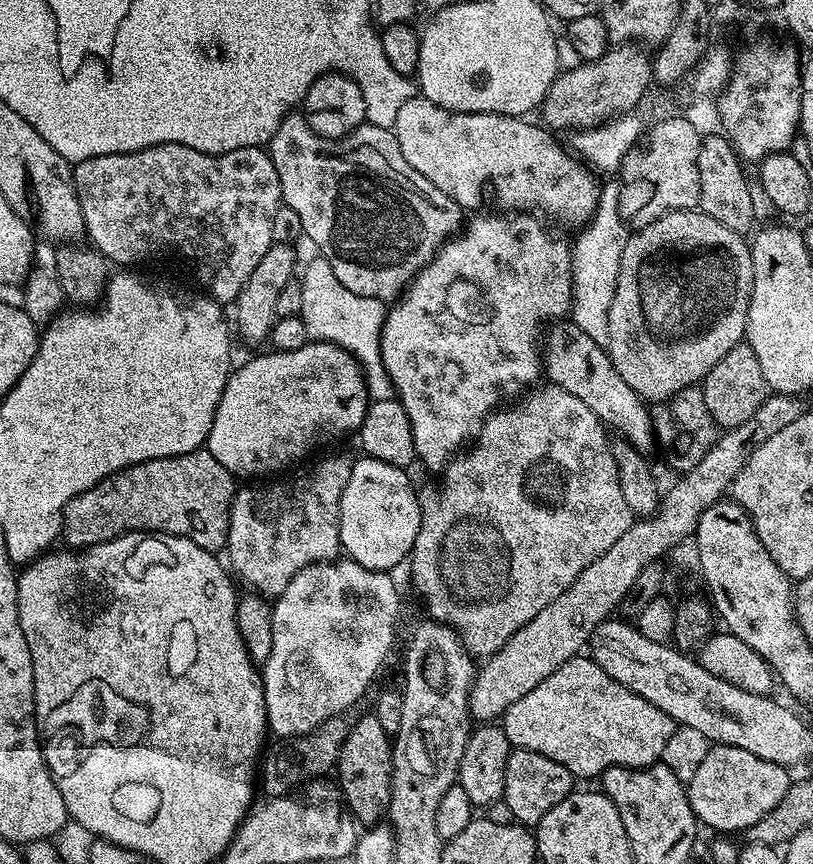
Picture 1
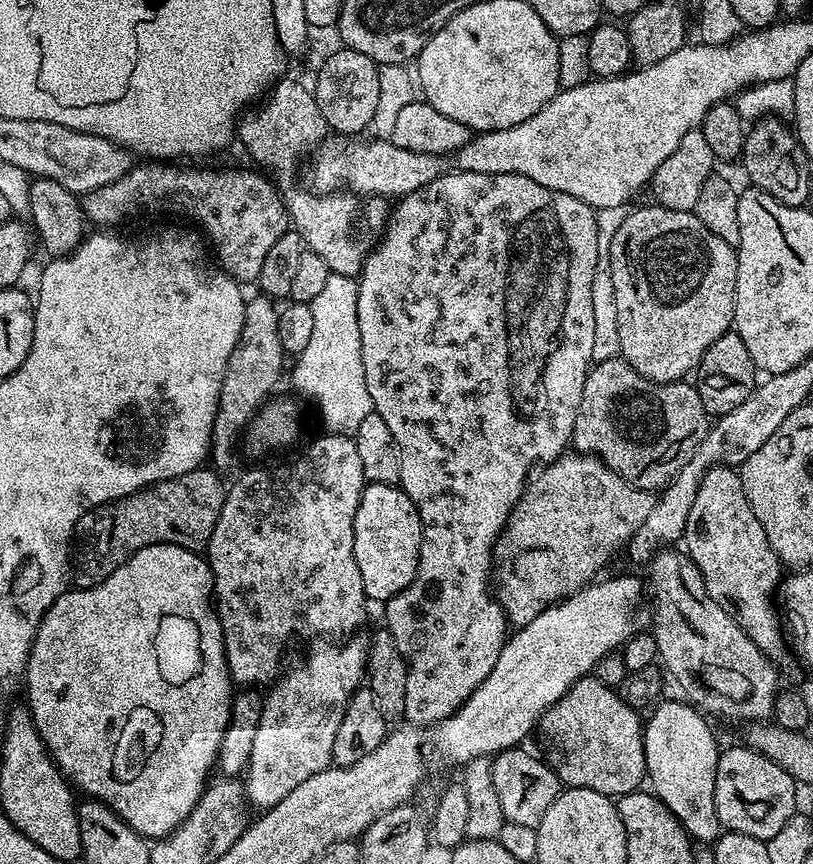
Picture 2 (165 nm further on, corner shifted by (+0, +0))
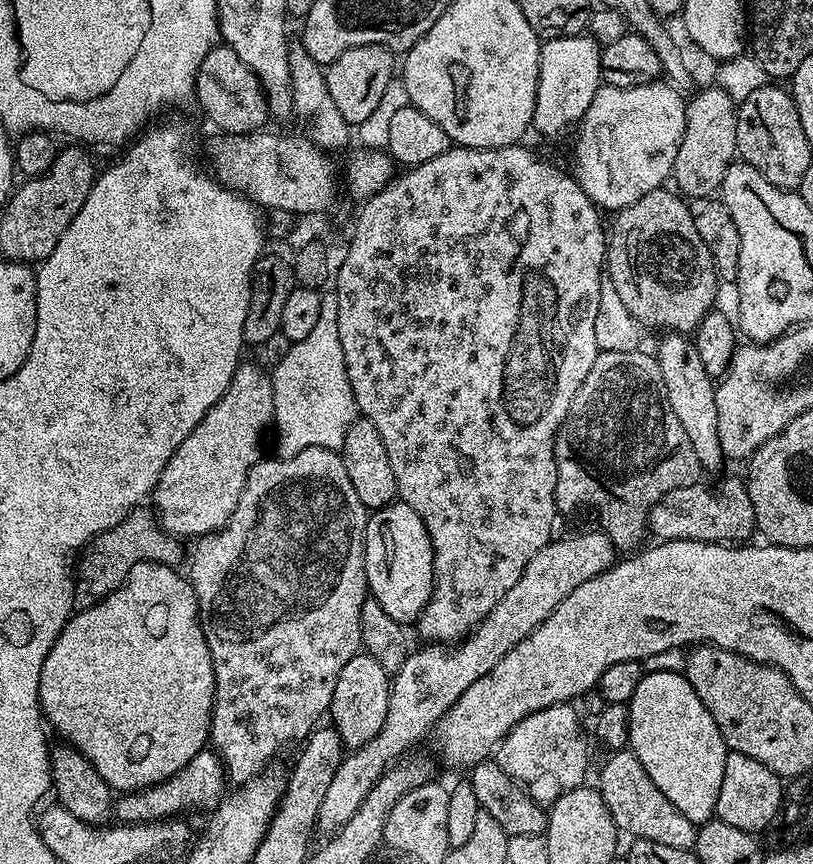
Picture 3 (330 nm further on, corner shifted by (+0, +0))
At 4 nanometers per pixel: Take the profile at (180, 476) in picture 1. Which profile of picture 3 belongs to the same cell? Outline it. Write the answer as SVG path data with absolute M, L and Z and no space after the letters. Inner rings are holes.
M137 506L118 522L118 526L110 526L102 534L93 536L84 545L78 563L74 569L74 598L73 609L89 608L105 600L110 593L123 586L124 580L130 574L135 564L154 562L155 564L179 565L179 560L186 556L179 539L168 535L160 527L160 521L151 507Z

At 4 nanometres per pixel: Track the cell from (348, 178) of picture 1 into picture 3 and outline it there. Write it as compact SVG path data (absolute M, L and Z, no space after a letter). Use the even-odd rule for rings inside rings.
M217 46L202 58L202 66L196 75L195 103L200 103L200 108L217 124L221 133L242 135L244 133L259 132L269 123L268 103L264 97L264 88L260 80L234 54L234 50L227 46Z

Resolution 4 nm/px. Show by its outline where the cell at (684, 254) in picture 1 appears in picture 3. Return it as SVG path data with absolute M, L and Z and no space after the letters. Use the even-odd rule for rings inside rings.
M661 186L650 190L650 194L642 194L642 198L638 198L638 202L634 202L630 206L619 209L615 213L616 221L613 222L612 228L610 224L610 235L606 240L606 276L607 279L614 282L614 290L618 290L622 302L626 302L626 310L630 310L630 314L645 329L648 328L664 328L668 334L692 334L695 333L697 326L702 322L702 318L707 312L713 311L716 300L716 284L718 285L718 277L714 270L714 262L710 250L706 250L706 242L702 242L702 238L698 234L698 230L694 230L694 218L692 217L693 209L687 208L685 201L681 199L675 191L667 192L667 187Z

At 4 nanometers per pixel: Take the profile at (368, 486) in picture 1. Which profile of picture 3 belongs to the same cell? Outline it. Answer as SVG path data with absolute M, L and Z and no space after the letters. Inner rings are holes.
M393 502L385 506L385 508L375 509L375 511L369 515L366 534L364 535L364 565L366 566L366 578L368 579L368 591L371 599L376 600L378 606L382 606L382 610L386 610L386 614L390 614L390 618L394 618L394 622L408 626L411 625L411 620L412 623L419 621L422 610L426 606L426 602L430 602L432 583L434 582L434 562L432 561L432 543L430 542L430 534L422 522L422 518L418 514L414 514L414 510L410 510L410 506L406 506L402 502Z

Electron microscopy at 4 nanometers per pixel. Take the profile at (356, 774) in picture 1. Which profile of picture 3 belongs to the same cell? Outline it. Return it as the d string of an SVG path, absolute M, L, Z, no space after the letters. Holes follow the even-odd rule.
M358 654L342 666L342 674L338 674L338 683L334 685L334 698L330 709L331 727L340 735L345 749L361 748L382 730L386 720L387 702L391 696L390 674L374 662L367 654Z

